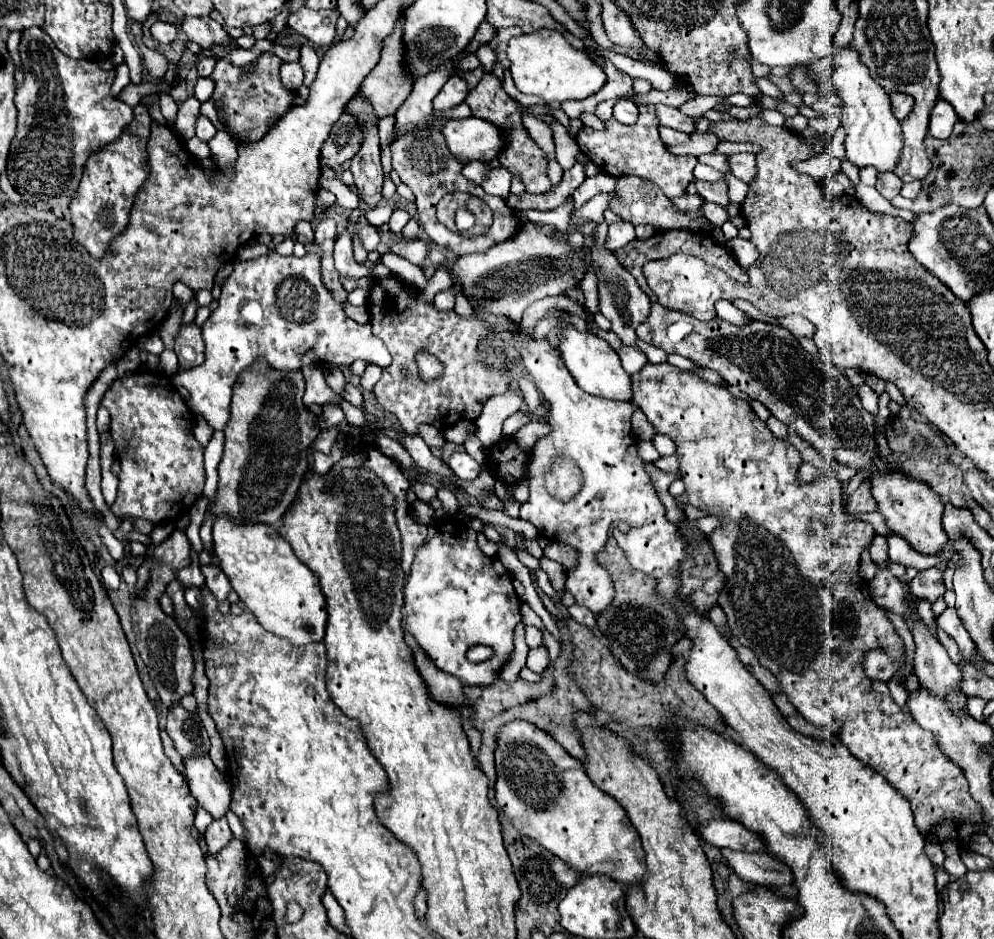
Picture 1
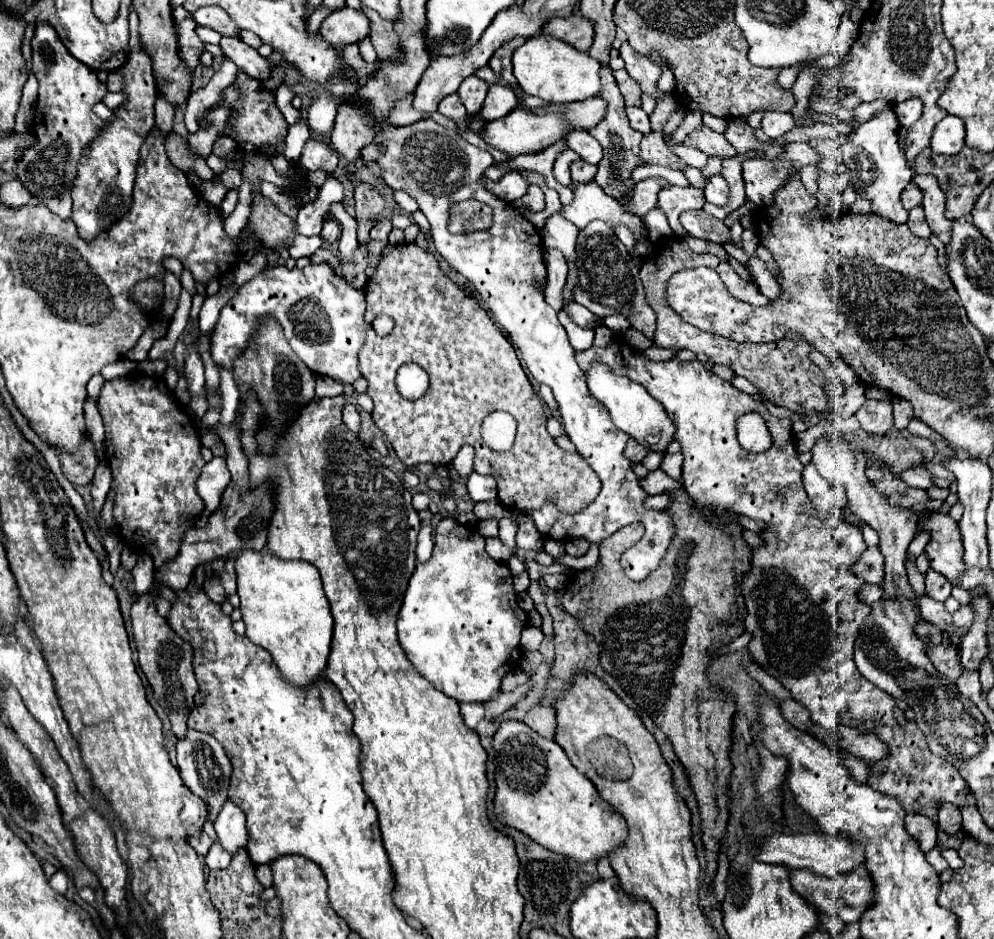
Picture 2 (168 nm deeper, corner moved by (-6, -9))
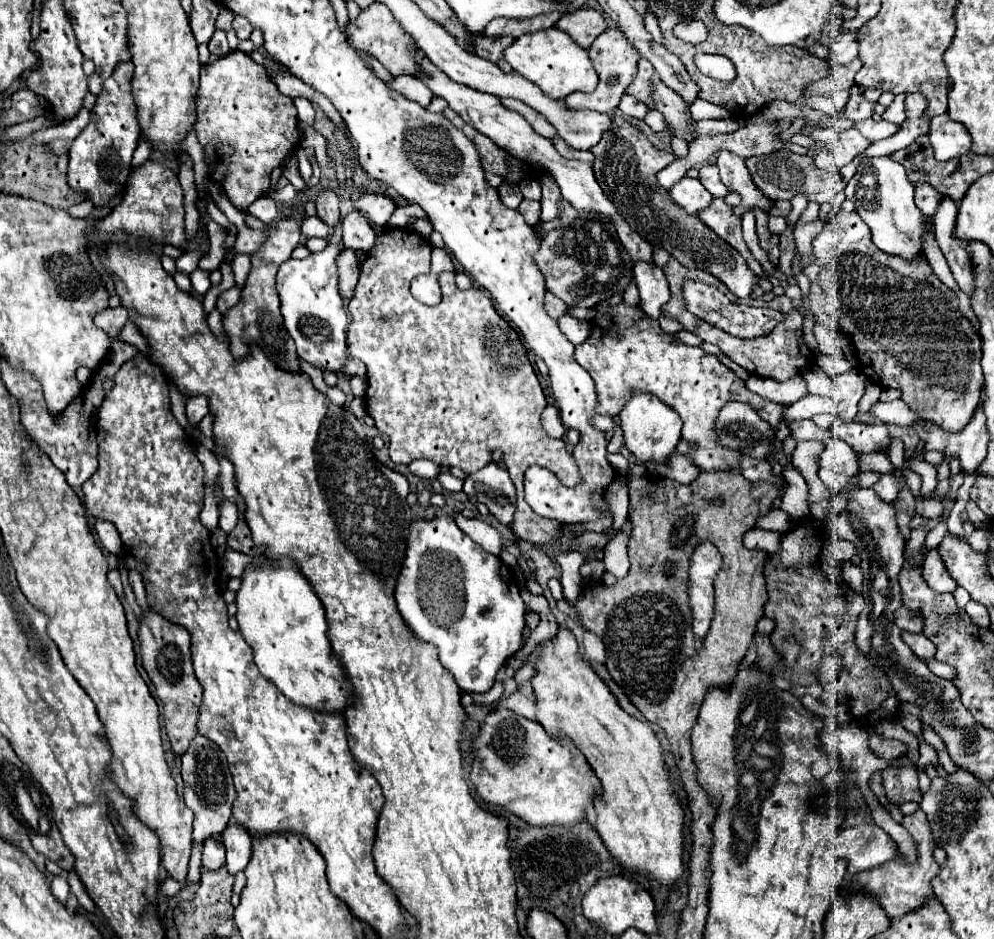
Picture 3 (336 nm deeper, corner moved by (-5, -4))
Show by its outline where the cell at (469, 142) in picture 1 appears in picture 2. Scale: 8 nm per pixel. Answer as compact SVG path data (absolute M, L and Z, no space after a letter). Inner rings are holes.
M598 96L582 100L582 102L572 102L572 104L566 104L566 106L548 106L546 116L536 116L536 114L524 110L524 108L516 108L510 114L506 114L504 118L488 122L482 128L480 138L488 146L504 152L508 158L516 158L520 154L534 154L534 152L540 152L540 150L548 148L550 144L558 142L566 134L568 126L584 128L584 130L592 128L592 124L596 124L604 116L604 108L606 108L606 104Z

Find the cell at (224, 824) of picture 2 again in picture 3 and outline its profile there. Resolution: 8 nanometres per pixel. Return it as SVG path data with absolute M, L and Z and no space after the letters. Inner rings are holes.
M229 823L227 831L223 831L223 843L227 847L227 871L229 875L237 875L247 867L251 857L249 833L241 825Z

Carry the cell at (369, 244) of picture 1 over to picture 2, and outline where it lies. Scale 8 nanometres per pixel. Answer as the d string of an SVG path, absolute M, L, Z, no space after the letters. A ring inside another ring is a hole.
M382 218L382 220L378 220L376 226L370 230L370 238L372 238L372 240L386 240L388 234L390 234L390 230L392 230L390 220L388 220L388 218Z

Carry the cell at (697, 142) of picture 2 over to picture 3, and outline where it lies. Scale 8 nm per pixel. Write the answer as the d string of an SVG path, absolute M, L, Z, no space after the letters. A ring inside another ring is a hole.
M719 151L717 155L717 167L721 173L721 181L735 193L741 195L741 205L749 211L749 209L761 209L765 213L769 213L773 209L773 201L769 197L765 197L757 185L753 183L753 177L749 173L749 169L745 167L745 159L741 159L739 155L731 153L731 151Z

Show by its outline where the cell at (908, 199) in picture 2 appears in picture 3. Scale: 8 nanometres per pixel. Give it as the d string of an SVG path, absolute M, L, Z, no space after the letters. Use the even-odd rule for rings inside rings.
M917 183L917 185L915 185L915 203L917 203L917 207L919 207L925 215L929 215L929 217L935 213L941 197L943 197L943 195L941 195L939 191L935 191L929 183Z

